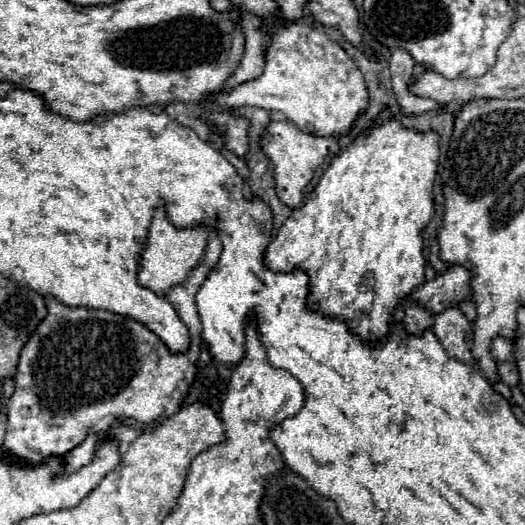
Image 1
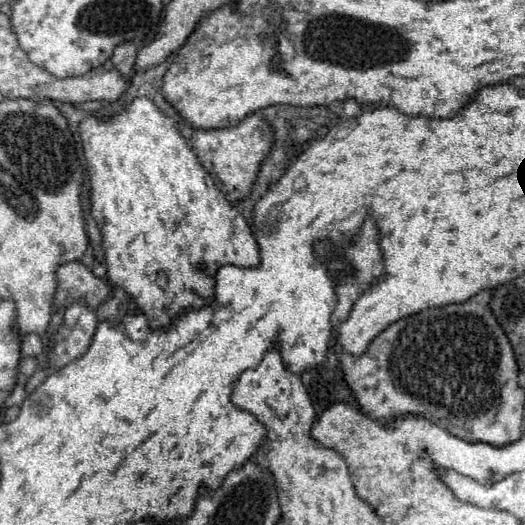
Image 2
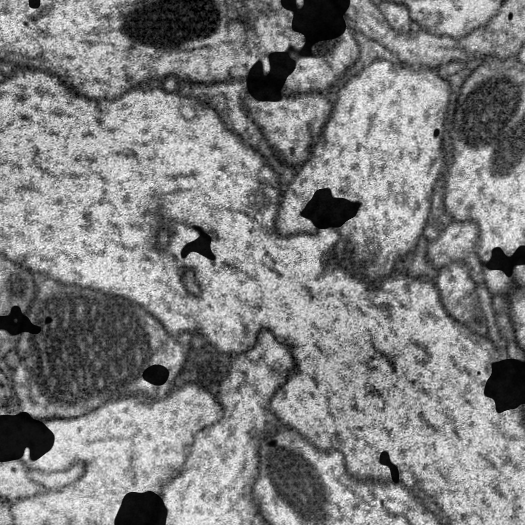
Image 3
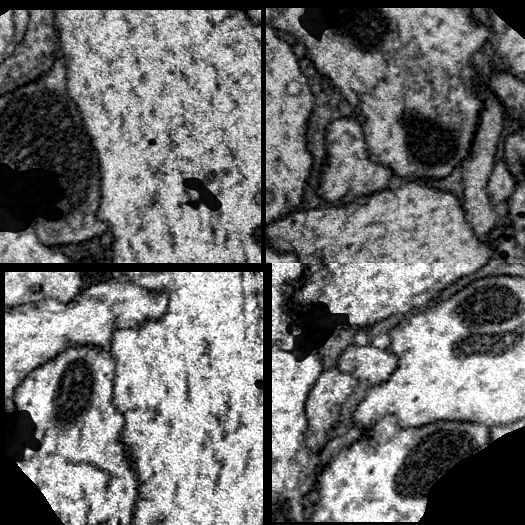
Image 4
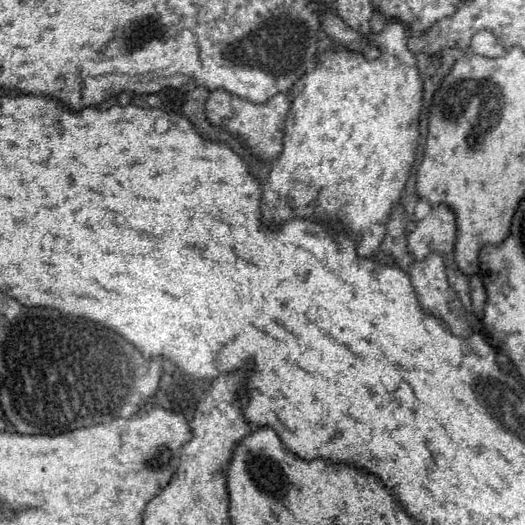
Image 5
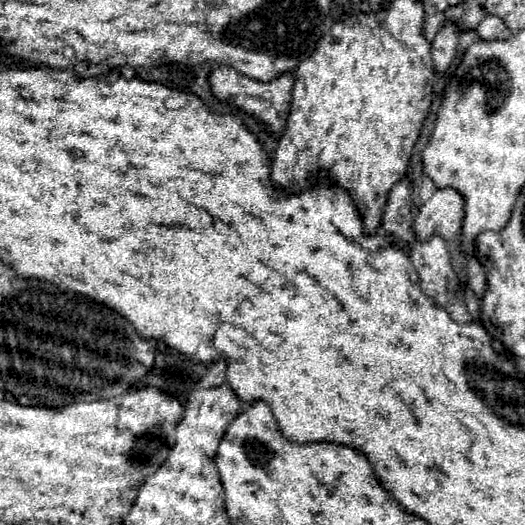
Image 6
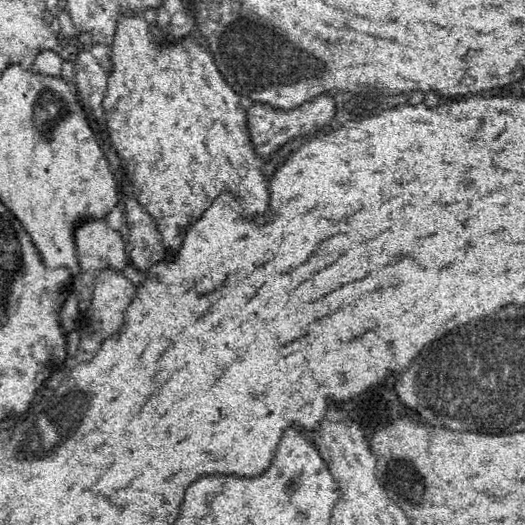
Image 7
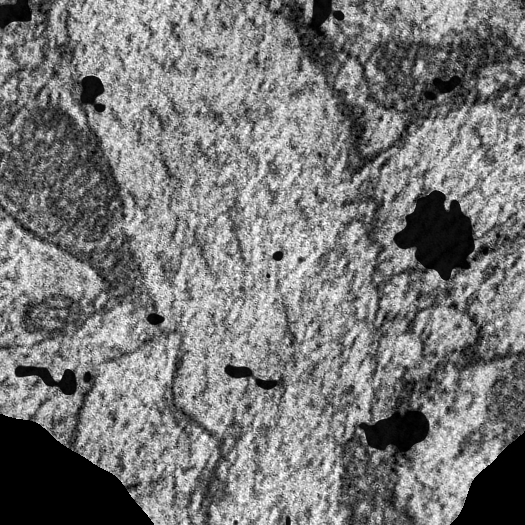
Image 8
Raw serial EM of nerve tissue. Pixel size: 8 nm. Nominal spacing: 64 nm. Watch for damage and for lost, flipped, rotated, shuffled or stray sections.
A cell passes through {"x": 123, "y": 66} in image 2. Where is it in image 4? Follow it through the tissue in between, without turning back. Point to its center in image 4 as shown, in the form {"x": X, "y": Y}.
{"x": 501, "y": 185}

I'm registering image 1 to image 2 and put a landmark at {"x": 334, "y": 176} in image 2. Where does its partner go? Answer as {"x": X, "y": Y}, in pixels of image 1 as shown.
{"x": 195, "y": 178}

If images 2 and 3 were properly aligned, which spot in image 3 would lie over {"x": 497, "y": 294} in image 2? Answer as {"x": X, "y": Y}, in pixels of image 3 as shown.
{"x": 33, "y": 279}

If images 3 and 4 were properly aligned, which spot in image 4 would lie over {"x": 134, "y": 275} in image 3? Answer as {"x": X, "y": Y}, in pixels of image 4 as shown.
{"x": 123, "y": 148}

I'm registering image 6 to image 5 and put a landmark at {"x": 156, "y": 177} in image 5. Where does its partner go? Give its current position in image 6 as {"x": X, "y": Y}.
{"x": 159, "y": 155}

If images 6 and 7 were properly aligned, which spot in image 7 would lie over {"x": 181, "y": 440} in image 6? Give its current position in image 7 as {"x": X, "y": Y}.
{"x": 369, "y": 471}

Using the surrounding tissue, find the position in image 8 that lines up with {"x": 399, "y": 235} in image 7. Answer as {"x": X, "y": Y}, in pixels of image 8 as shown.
{"x": 213, "y": 125}

